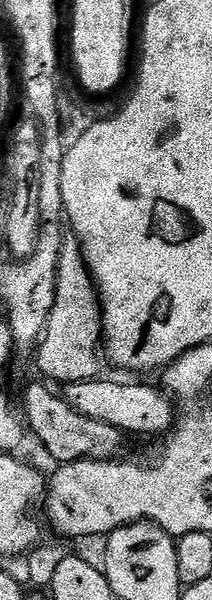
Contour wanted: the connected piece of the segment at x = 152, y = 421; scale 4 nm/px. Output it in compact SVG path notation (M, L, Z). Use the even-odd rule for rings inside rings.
M94 378L68 383L63 388L65 390L62 390L61 396L78 414L83 414L86 418L93 418L97 422L103 422L114 428L119 428L124 434L131 435L132 432L135 436L160 435L159 437L162 437L164 434L170 433L171 429L175 427L177 423L177 408L173 403L172 397L162 387L156 386L154 388L151 384L122 384L119 380L101 379Z

